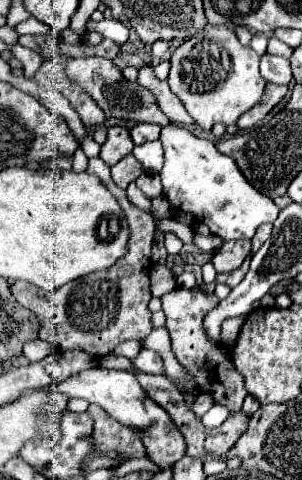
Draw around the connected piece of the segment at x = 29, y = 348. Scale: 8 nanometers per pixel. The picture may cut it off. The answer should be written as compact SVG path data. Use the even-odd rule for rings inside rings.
M39 338L27 342L23 346L23 354L29 361L41 361L55 351L54 347Z

